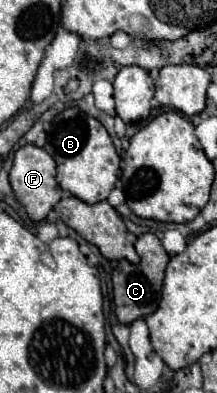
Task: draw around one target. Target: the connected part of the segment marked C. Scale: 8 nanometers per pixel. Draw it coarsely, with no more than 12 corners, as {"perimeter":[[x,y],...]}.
{"perimeter":[[137,237],[141,263],[113,271],[125,325],[157,309],[169,261],[159,237]]}

